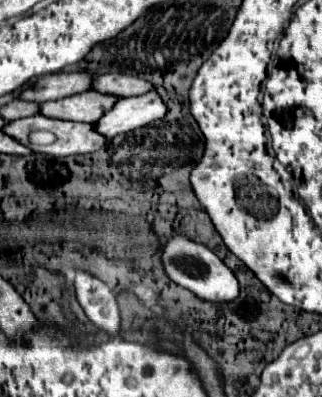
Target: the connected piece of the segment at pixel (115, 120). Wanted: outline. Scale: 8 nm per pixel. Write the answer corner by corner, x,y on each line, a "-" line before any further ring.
147,92
143,96
119,98
115,106
93,124
93,130
111,140
117,134
125,134
135,128
147,126
155,120
161,120
163,116
165,116
165,104
161,96
157,96
157,92

